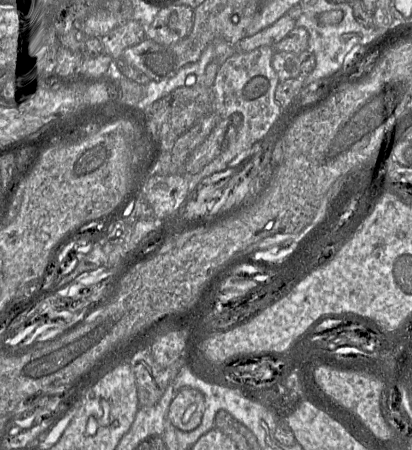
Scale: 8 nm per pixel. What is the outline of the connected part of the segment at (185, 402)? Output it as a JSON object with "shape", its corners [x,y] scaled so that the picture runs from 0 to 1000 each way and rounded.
{"shape":[[[444,860],[415,891],[405,931],[427,951],[464,958],[488,940],[493,916],[493,873],[464,860]]]}

